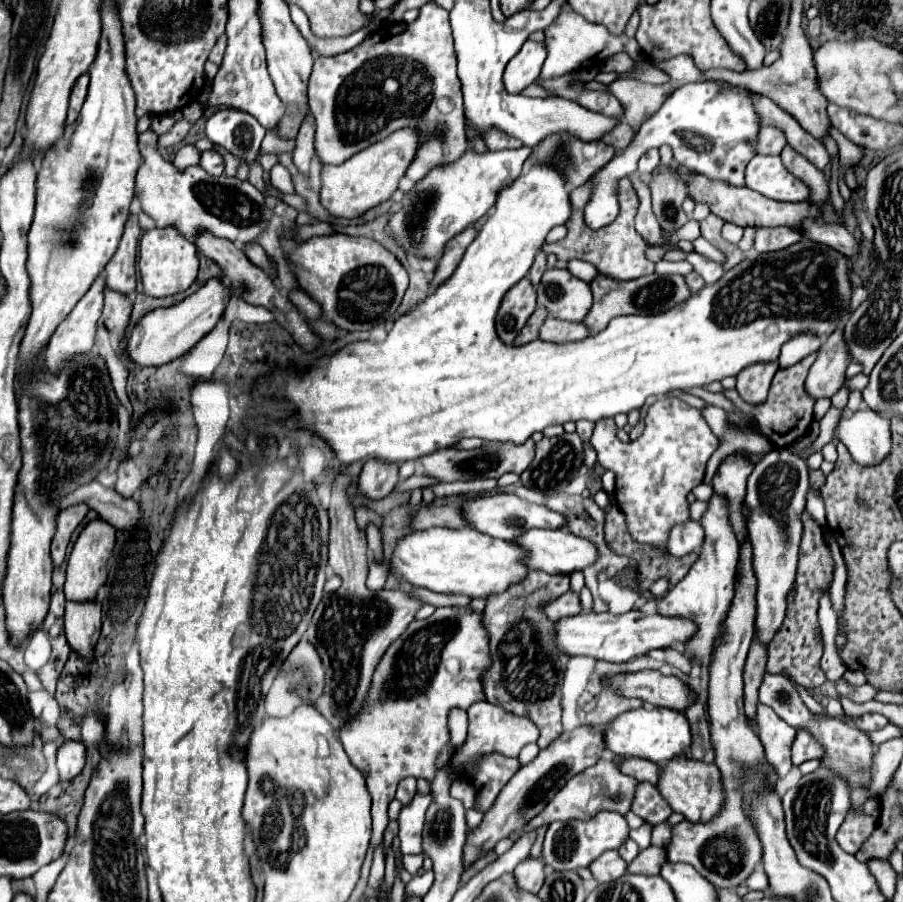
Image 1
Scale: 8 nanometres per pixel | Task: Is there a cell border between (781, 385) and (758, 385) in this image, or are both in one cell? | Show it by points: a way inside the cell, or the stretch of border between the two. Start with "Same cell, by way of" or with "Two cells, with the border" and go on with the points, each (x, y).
Two cells, with the border (735, 388), (747, 403), (761, 404), (764, 400), (767, 400), (774, 374), (776, 374), (779, 368)

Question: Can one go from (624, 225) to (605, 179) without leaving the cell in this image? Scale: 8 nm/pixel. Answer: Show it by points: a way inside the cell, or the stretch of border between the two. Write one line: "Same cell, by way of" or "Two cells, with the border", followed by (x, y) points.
Two cells, with the border (597, 230), (611, 224), (618, 217), (619, 196), (617, 195), (617, 187), (622, 178), (631, 176)

